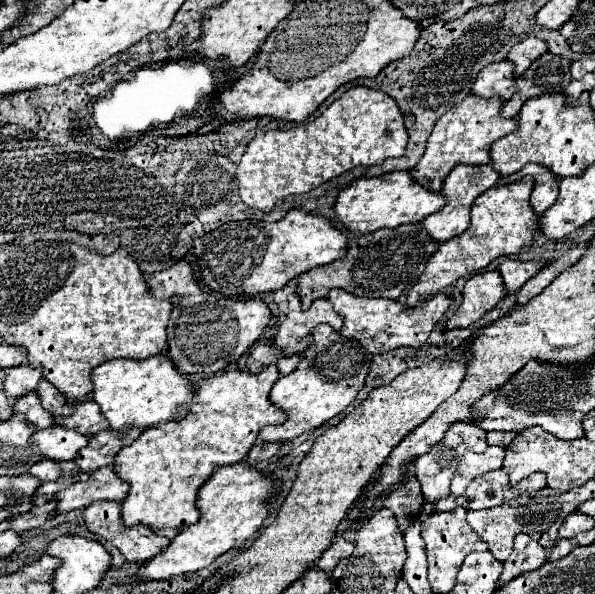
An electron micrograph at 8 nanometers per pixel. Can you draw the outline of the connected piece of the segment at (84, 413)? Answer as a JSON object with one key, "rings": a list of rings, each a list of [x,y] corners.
{"rings":[[[93,400],[89,402],[75,402],[75,406],[71,406],[71,414],[67,416],[53,416],[55,424],[67,426],[83,436],[91,436],[97,434],[99,430],[107,428],[107,422],[103,420],[99,406],[93,404]]]}

